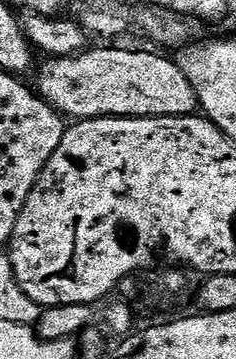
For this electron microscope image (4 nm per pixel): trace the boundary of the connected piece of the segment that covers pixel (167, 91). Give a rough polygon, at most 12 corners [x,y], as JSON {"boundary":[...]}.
{"boundary":[[117,44],[49,58],[35,86],[73,120],[196,115],[172,57]]}

